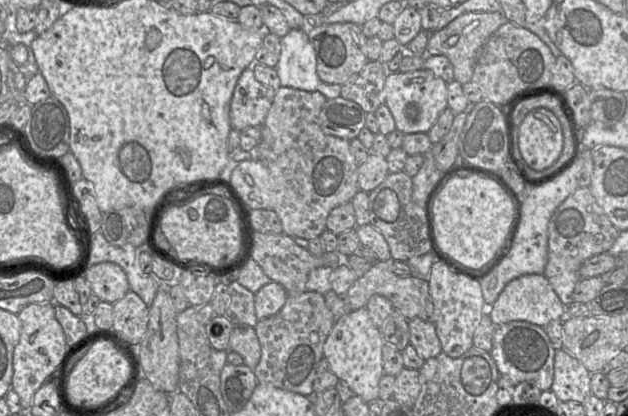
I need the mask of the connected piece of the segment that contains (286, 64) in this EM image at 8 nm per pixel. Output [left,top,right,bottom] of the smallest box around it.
[274,28,341,99]

